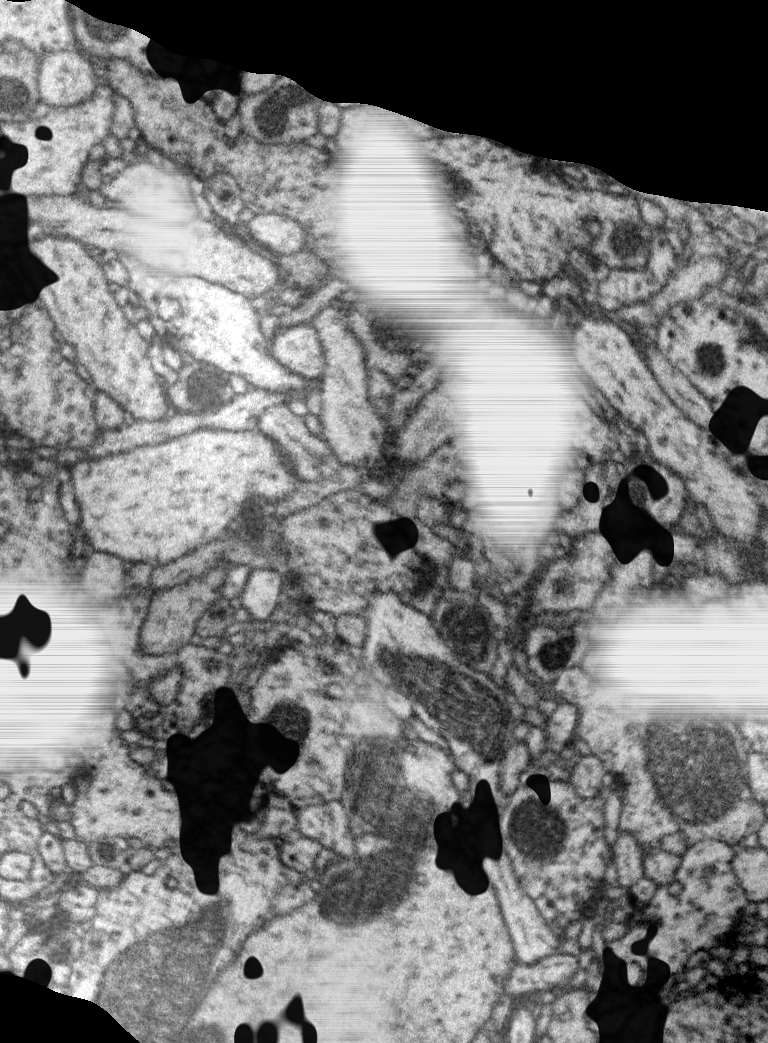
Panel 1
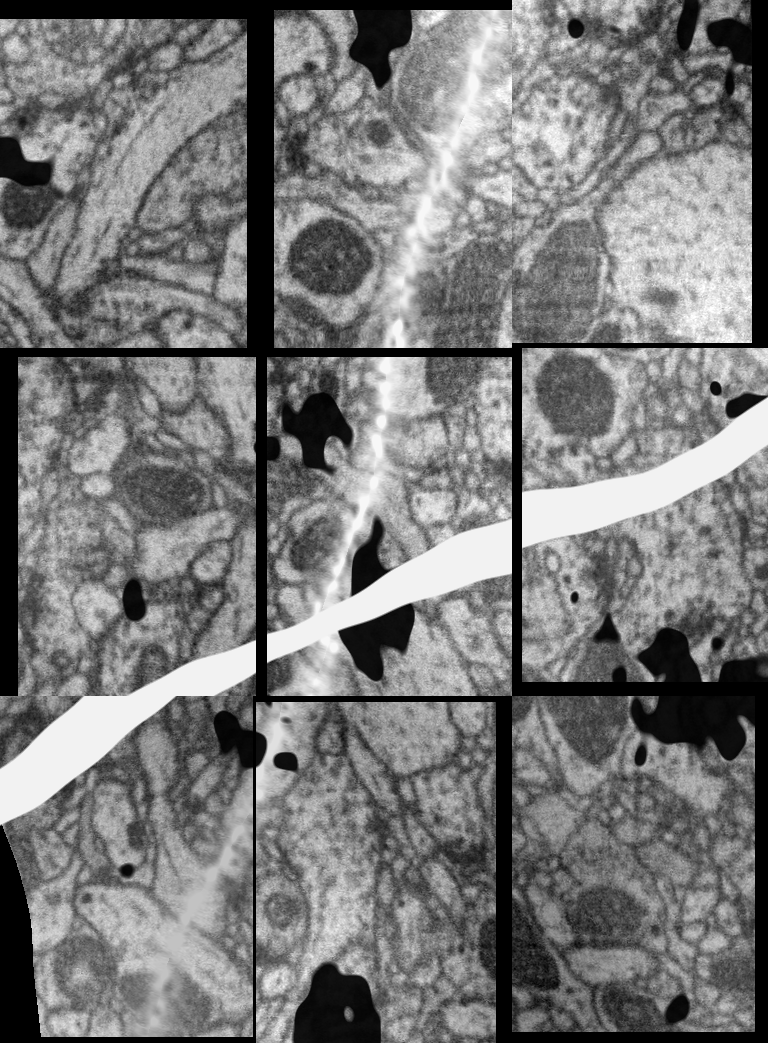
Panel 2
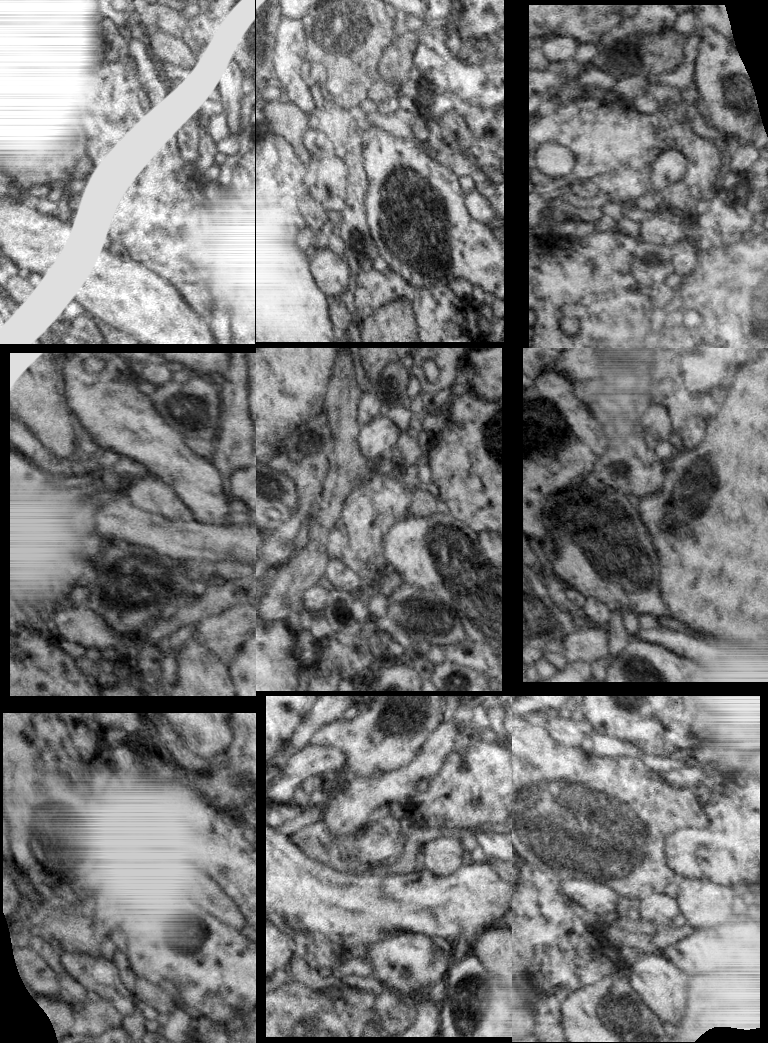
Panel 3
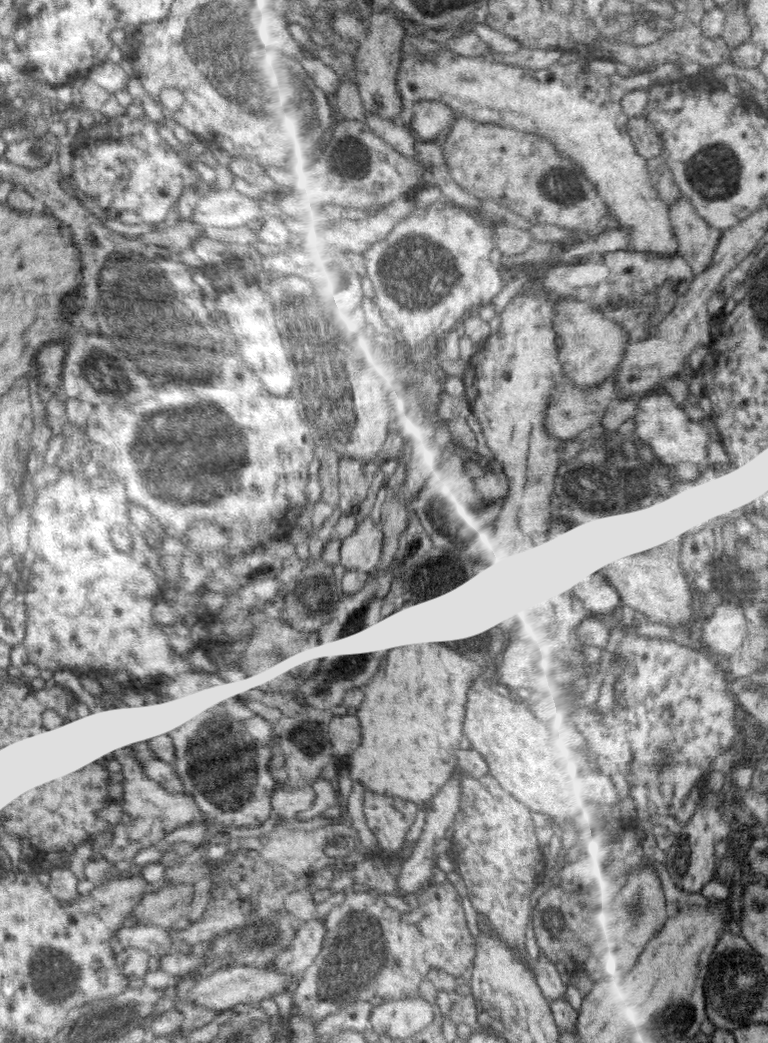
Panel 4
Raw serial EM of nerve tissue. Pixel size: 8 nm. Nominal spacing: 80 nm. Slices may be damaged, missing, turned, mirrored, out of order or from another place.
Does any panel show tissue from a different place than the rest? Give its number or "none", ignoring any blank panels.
none

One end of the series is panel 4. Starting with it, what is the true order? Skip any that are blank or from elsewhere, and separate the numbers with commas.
4, 2, 3, 1

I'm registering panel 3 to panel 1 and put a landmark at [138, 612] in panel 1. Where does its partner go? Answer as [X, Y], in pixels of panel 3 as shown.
[366, 309]

